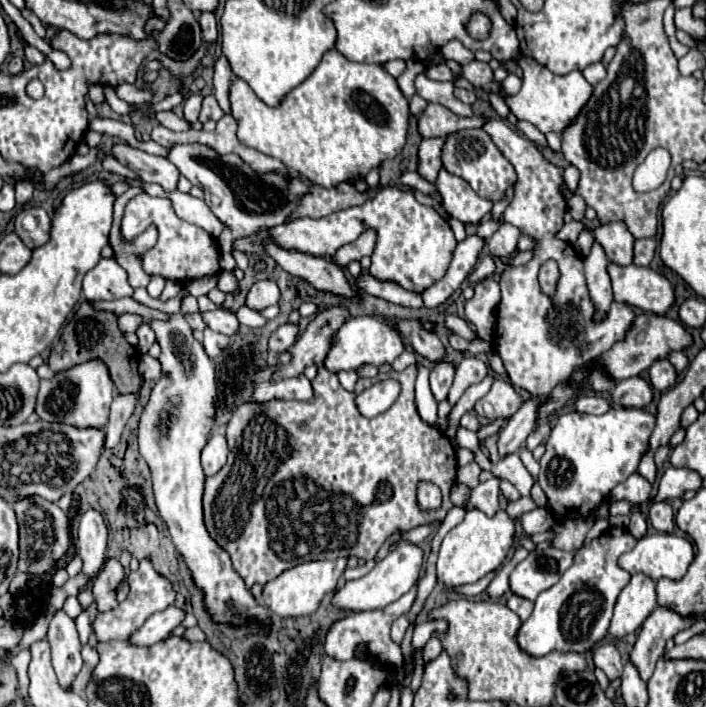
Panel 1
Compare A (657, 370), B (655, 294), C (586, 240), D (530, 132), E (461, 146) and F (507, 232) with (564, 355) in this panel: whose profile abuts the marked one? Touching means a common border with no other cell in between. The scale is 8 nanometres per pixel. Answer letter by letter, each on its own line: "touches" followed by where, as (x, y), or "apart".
A: apart
B: touches (626, 303)
C: touches (577, 250)
D: touches (529, 139)
E: touches (502, 154)
F: touches (513, 225)

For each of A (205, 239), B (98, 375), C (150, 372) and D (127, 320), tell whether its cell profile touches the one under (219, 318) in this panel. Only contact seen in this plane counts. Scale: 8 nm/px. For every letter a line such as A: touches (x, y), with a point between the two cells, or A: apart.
A: apart
B: apart
C: apart
D: apart

